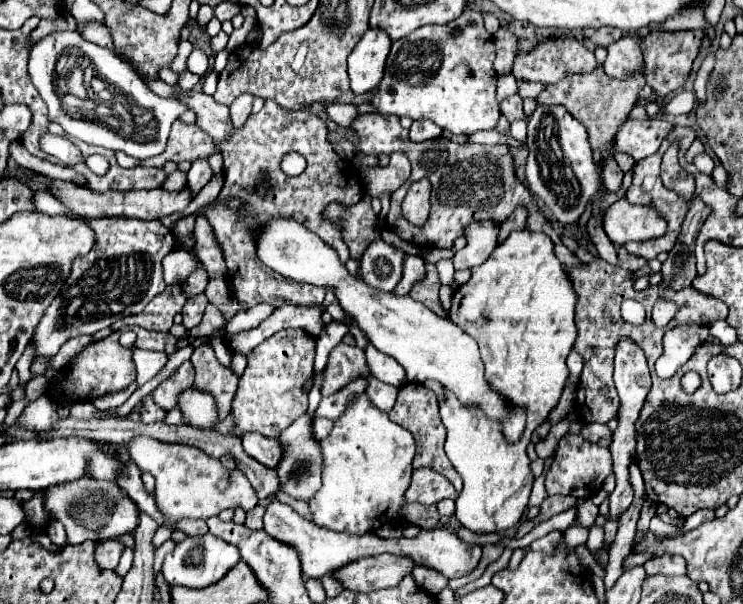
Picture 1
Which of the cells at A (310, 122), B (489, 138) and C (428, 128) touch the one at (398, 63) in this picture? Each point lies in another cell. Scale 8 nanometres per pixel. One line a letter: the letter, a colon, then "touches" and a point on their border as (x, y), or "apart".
A: apart
B: touches (481, 130)
C: touches (432, 121)

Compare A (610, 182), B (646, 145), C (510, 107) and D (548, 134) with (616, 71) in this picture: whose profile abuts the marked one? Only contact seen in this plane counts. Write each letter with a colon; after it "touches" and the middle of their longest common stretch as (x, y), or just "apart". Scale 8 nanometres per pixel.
A: apart
B: apart
C: apart
D: apart

